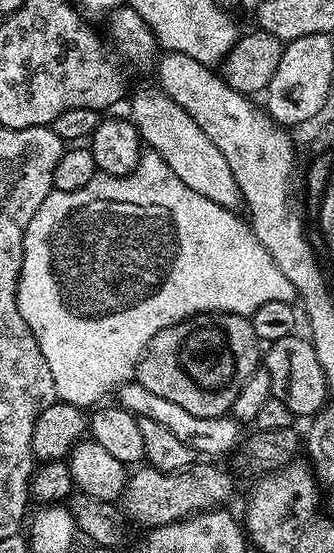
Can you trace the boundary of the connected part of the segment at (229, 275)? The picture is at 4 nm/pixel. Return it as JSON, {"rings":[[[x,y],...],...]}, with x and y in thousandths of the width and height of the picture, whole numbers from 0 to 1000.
{"rings":[[[458,273],[428,275],[413,300],[377,320],[323,320],[287,316],[263,331],[263,338],[240,338],[240,345],[180,345],[162,342],[120,367],[108,389],[96,389],[96,403],[84,403],[78,423],[66,434],[72,461],[66,463],[66,488],[54,506],[54,553],[60,570],[72,570],[72,584],[96,599],[108,620],[120,620],[120,637],[144,655],[144,671],[156,671],[156,693],[168,693],[168,720],[201,725],[210,732],[260,736],[290,734],[317,716],[338,712],[350,698],[392,687],[413,665],[413,653],[437,624],[491,591],[536,588],[542,580],[566,580],[593,566],[704,566],[722,573],[757,573],[760,564],[790,548],[871,548],[886,532],[874,512],[850,499],[850,490],[814,476],[814,461],[790,454],[778,432],[749,414],[746,405],[695,378],[674,378],[635,360],[611,360],[611,353],[587,353],[575,338],[551,338],[539,324],[527,324],[515,302],[479,288]]]}

